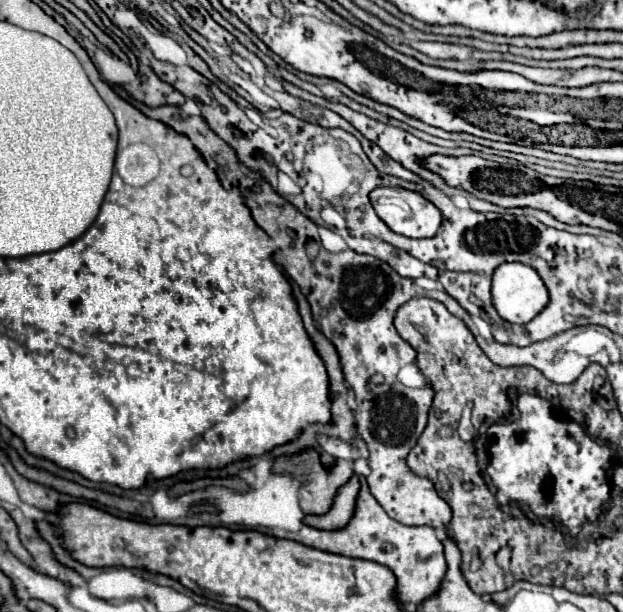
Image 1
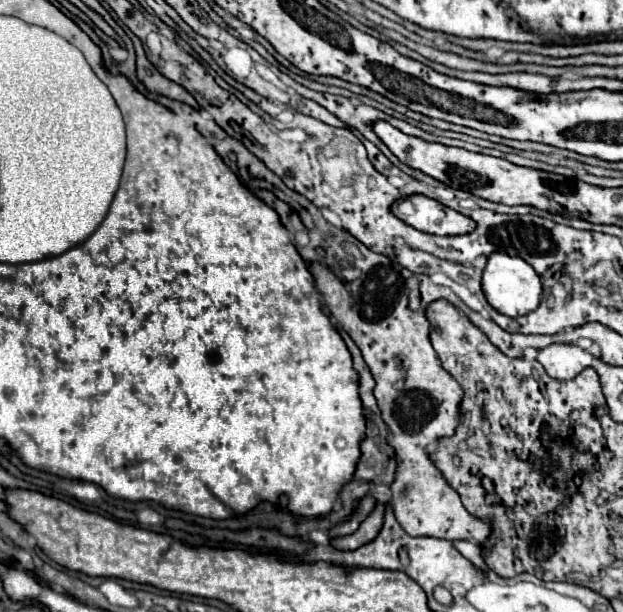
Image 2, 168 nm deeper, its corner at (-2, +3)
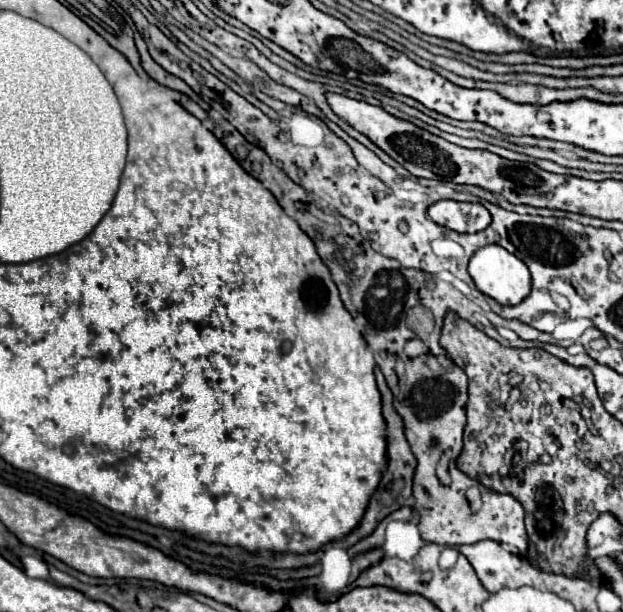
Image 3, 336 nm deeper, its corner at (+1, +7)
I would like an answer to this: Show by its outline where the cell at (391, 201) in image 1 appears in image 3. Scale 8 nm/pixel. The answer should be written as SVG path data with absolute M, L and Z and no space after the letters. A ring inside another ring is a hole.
M437 201L429 207L429 217L457 233L474 234L483 231L491 223L491 213L481 203Z

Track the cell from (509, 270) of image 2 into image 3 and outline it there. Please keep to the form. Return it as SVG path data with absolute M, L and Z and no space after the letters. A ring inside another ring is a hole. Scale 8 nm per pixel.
M485 245L479 251L475 251L469 261L469 275L473 277L481 293L493 297L501 305L517 305L531 291L531 275L529 275L527 265L519 257L503 249L501 245Z

